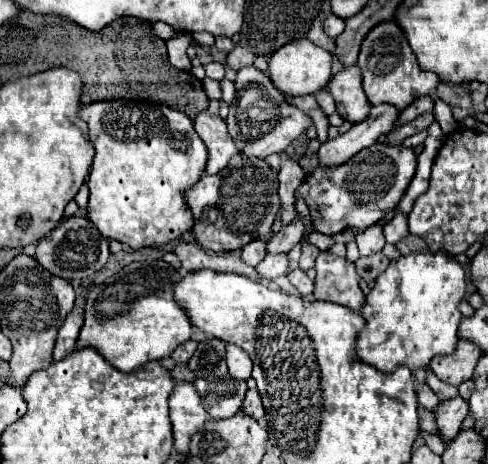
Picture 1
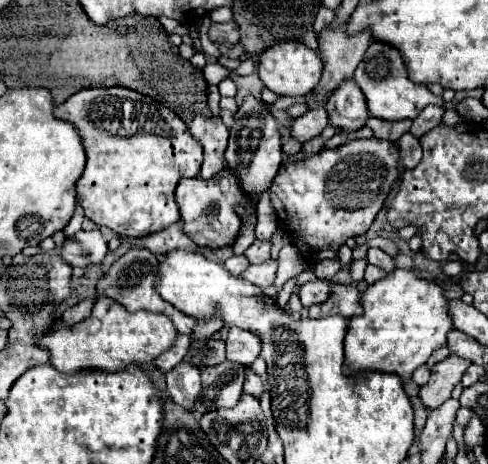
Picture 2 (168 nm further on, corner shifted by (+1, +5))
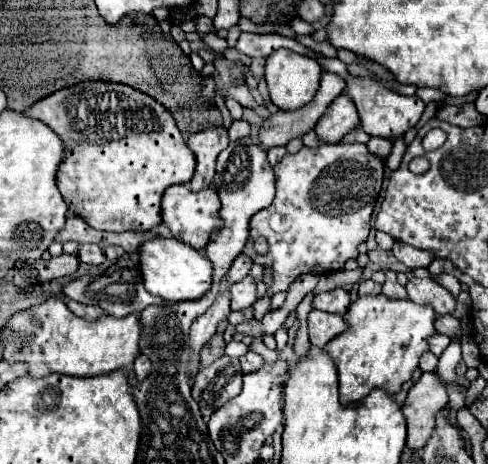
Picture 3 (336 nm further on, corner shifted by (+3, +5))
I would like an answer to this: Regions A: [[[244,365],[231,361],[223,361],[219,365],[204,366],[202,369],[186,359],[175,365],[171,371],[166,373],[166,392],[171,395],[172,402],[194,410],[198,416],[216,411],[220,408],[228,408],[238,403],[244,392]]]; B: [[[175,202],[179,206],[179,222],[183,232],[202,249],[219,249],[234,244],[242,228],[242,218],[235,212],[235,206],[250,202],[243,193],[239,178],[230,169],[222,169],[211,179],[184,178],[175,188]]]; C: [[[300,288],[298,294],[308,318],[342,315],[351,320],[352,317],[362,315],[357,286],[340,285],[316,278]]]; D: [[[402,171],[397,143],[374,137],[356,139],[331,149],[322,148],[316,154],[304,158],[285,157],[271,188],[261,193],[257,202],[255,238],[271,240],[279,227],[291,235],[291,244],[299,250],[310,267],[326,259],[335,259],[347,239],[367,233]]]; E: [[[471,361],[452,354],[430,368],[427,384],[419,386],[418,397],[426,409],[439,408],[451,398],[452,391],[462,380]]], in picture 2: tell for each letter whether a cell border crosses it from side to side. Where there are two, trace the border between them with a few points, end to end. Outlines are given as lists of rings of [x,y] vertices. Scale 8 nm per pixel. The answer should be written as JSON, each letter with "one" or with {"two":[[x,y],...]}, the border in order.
{"A":{"two":[[201,369],[199,371],[200,387],[195,395],[193,408]]},"B":"one","C":{"two":[[331,282],[331,290],[326,299],[310,306],[306,312]]},"D":{"two":[[270,188],[270,204],[276,216],[276,223],[279,226]]},"E":"one"}

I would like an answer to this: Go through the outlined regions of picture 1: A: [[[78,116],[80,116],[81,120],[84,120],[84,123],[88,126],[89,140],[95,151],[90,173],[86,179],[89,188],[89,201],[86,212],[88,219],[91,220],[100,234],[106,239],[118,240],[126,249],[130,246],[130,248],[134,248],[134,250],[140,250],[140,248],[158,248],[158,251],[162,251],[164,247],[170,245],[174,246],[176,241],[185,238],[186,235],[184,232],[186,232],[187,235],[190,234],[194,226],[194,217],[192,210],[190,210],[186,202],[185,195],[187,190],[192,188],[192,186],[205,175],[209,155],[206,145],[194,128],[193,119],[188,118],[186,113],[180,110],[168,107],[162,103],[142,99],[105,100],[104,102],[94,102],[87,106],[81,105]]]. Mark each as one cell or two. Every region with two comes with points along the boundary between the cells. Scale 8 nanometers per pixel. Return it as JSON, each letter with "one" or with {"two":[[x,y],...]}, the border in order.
{"A":"one"}

